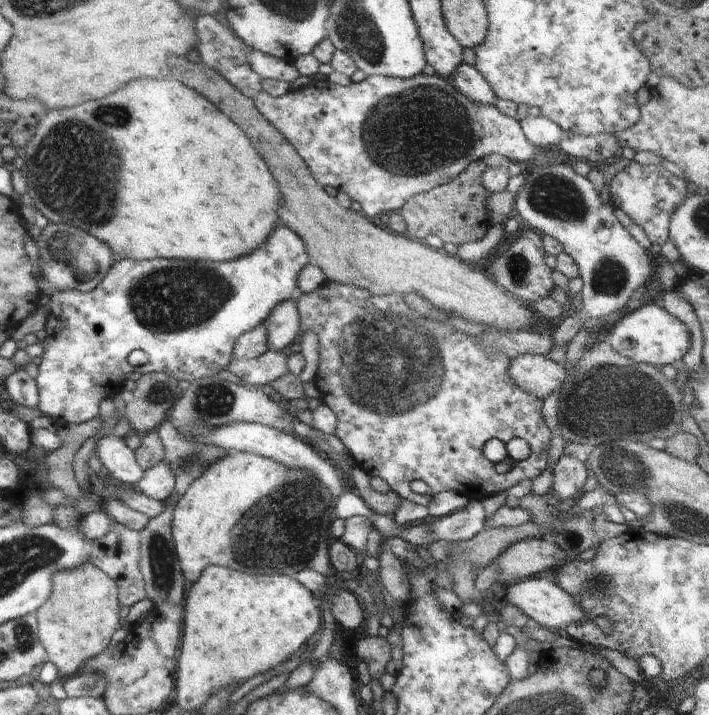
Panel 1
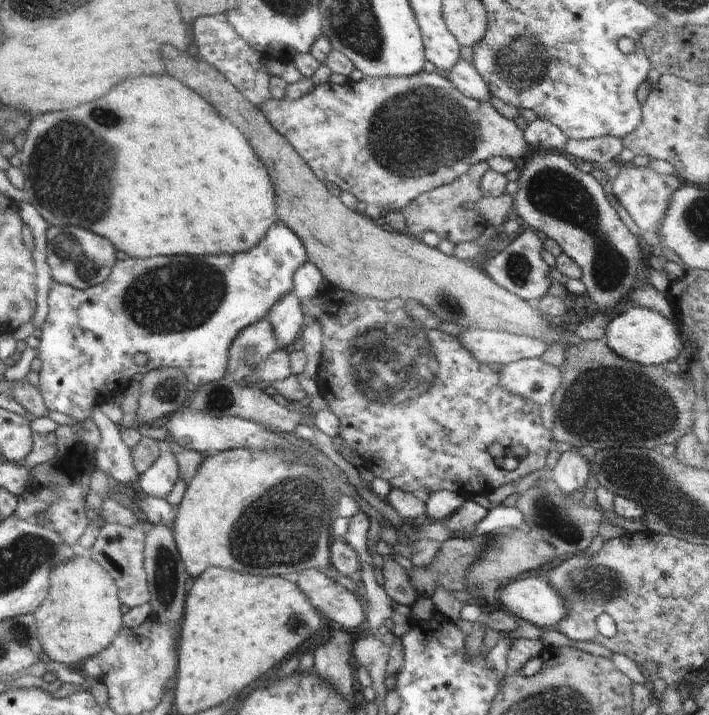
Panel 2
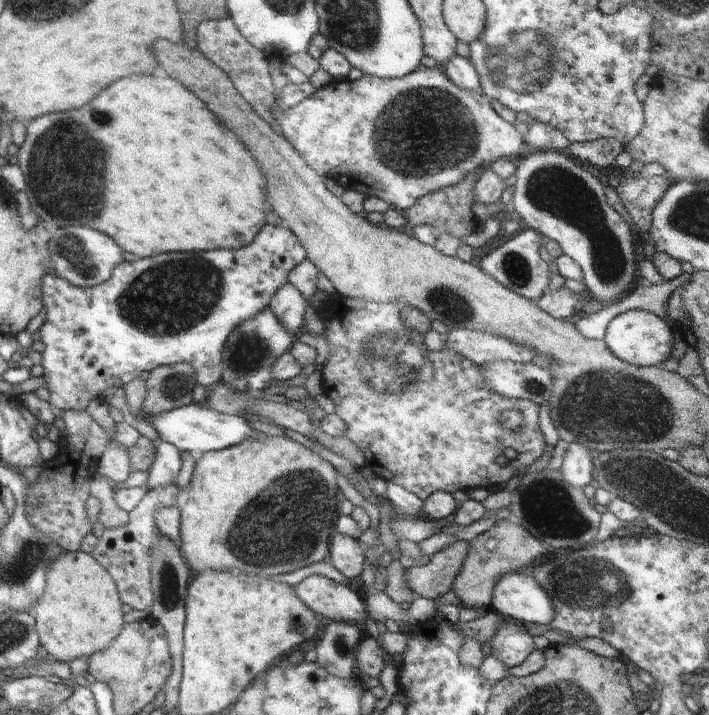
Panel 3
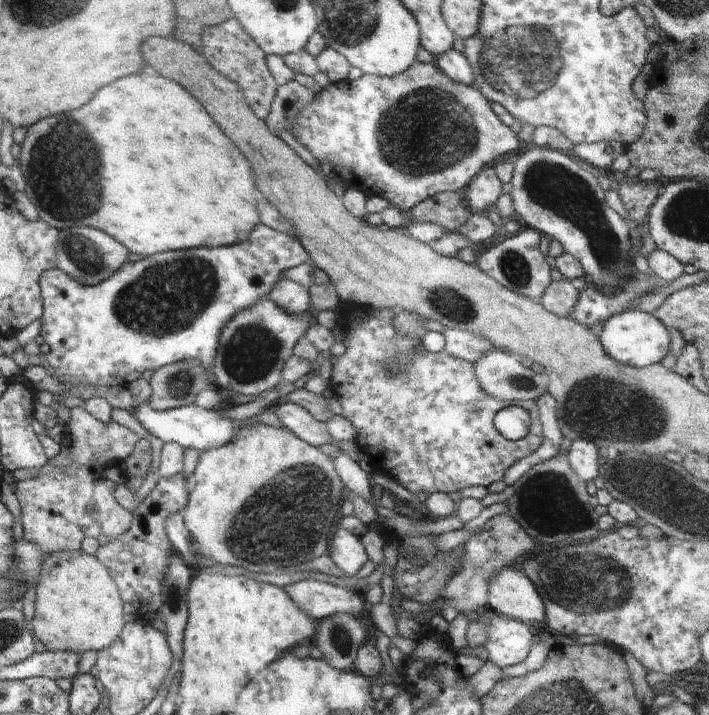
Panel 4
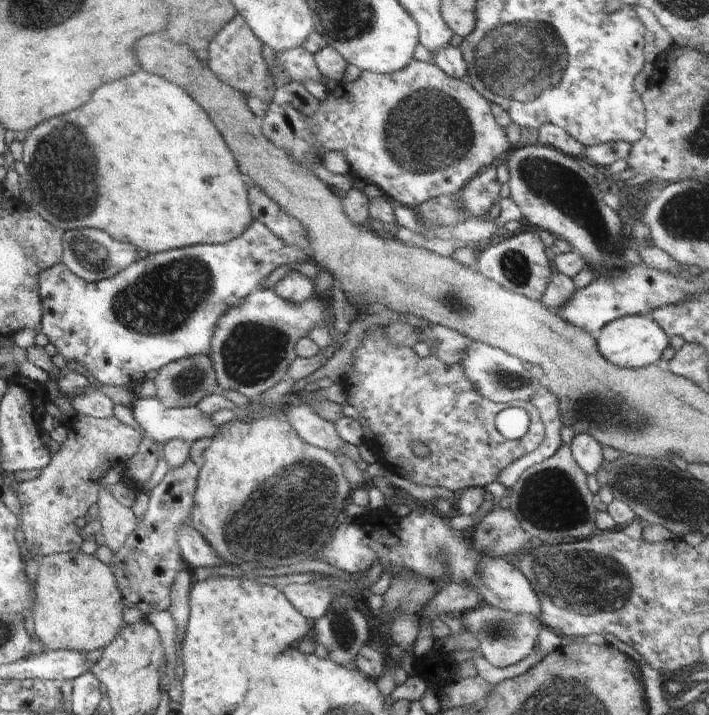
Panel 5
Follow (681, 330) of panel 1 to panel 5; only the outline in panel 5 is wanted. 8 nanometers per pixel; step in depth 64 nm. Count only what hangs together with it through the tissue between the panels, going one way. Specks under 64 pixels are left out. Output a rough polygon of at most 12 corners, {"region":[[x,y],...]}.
{"region":[[625,315],[595,335],[614,365],[660,363],[672,338],[646,315]]}

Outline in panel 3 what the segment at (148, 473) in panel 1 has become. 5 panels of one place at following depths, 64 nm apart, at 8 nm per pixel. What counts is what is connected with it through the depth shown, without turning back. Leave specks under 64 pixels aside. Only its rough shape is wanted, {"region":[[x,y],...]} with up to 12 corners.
{"region":[[160,441],[146,487],[171,486],[182,466],[181,452]]}

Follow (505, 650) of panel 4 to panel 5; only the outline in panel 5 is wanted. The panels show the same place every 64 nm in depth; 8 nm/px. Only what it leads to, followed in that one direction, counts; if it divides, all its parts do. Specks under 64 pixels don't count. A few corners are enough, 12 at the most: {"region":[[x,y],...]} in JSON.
{"region":[[483,601],[458,617],[497,668],[532,653],[539,618]]}

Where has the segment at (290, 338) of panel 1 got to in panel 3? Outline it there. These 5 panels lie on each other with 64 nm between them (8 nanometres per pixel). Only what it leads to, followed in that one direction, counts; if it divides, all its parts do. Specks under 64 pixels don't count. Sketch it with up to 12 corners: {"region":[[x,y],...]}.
{"region":[[288,282],[268,308],[285,330],[303,331],[306,304]]}

